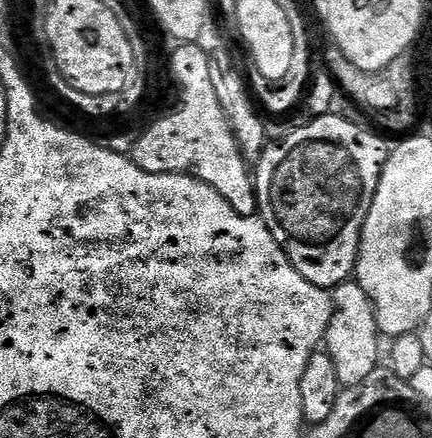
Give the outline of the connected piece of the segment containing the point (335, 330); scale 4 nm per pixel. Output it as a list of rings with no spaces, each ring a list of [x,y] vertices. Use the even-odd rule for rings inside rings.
[[[346,281],[334,288],[332,319],[325,330],[323,347],[329,350],[329,359],[337,371],[350,371],[353,377],[365,379],[378,370],[377,358],[381,355],[381,343],[377,340],[379,324],[373,305],[356,281]]]

